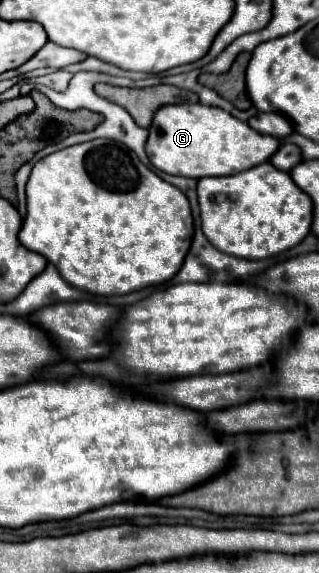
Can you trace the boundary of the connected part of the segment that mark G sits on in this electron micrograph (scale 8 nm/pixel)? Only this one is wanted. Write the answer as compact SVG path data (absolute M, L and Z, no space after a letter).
M180 103L160 107L152 119L146 153L152 165L170 175L182 177L218 177L234 175L266 163L276 151L280 141L250 129L248 123L232 117L228 111L202 103Z

